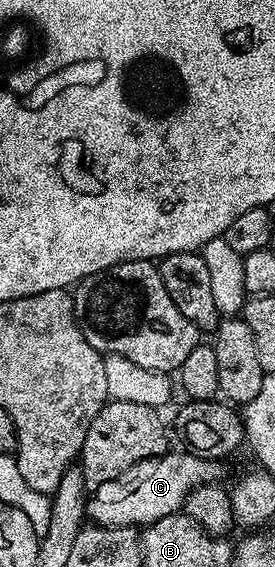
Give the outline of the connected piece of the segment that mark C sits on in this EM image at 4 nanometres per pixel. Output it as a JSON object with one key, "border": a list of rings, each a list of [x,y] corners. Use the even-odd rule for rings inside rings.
{"border":[[[172,449],[158,457],[138,461],[133,467],[128,468],[123,478],[111,479],[95,487],[86,499],[87,518],[98,527],[135,527],[140,529],[149,523],[162,521],[162,517],[177,514],[183,508],[186,497],[190,497],[190,493],[194,493],[194,489],[207,483],[220,483],[223,480],[225,464],[221,460],[194,455],[187,449],[179,450]]]}

